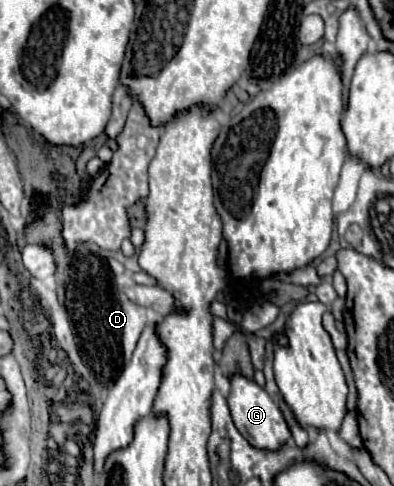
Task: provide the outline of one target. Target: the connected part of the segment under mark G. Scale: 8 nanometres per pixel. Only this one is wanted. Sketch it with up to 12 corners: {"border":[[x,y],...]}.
{"border":[[230,378],[236,428],[258,448],[290,440],[278,404],[254,380]]}

